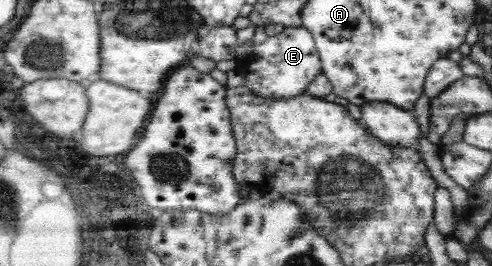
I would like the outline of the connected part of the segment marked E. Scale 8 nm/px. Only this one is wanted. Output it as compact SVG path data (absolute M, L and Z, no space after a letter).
M284 27L279 34L255 45L251 55L253 62L249 68L240 68L239 73L245 78L244 85L265 99L281 99L305 93L323 69L315 36L305 27Z

